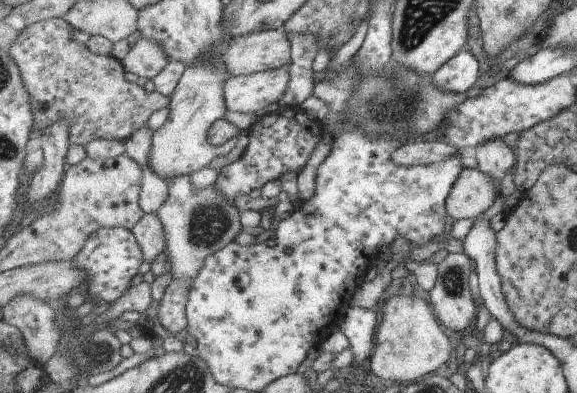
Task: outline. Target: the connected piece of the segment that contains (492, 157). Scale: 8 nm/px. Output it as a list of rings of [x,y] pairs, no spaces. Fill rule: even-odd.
[[[502,139],[493,140],[477,147],[477,160],[478,168],[500,184],[518,168],[519,152],[511,149]]]

